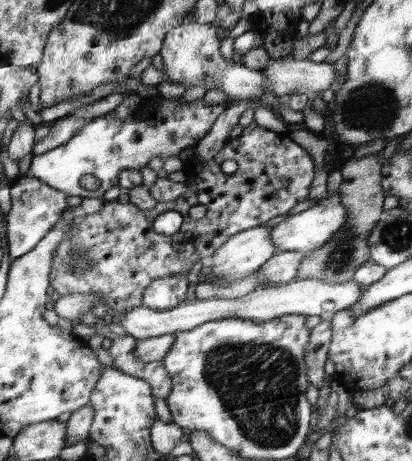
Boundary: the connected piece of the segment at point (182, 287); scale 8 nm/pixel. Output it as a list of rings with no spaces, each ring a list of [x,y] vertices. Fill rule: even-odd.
[[[187,275],[170,276],[153,281],[145,290],[145,306],[155,310],[167,310],[181,304],[189,290]]]

